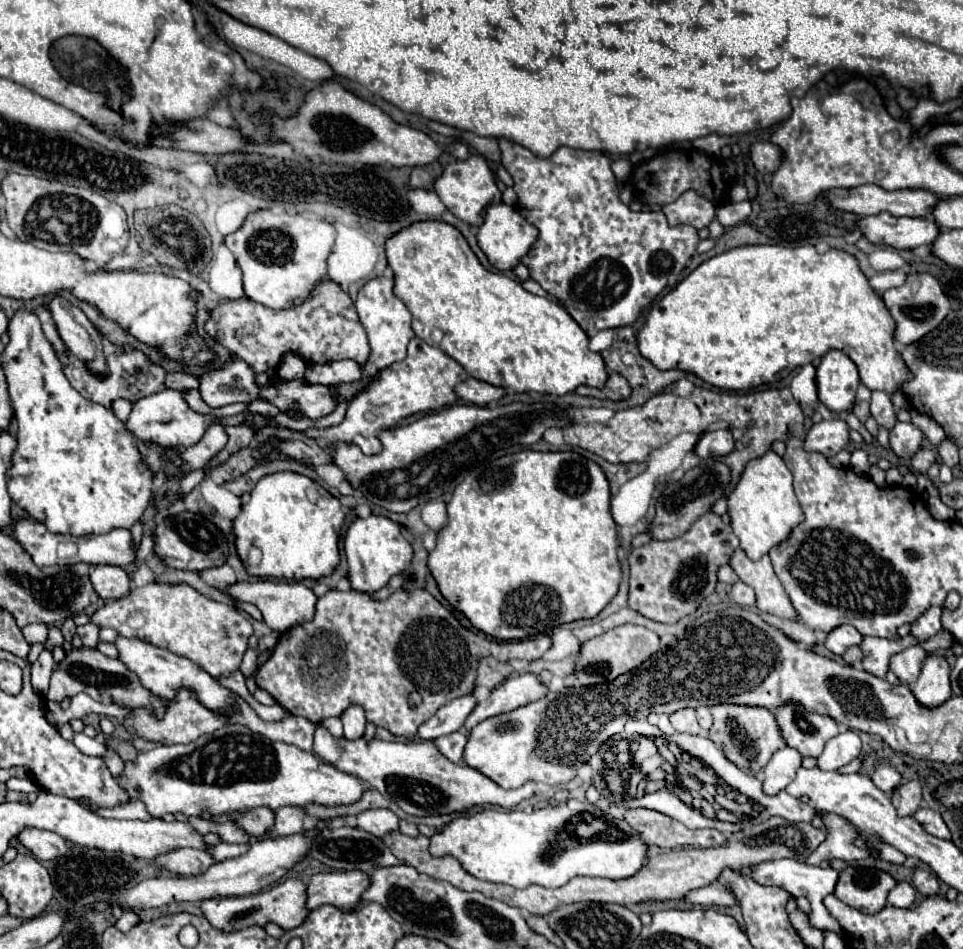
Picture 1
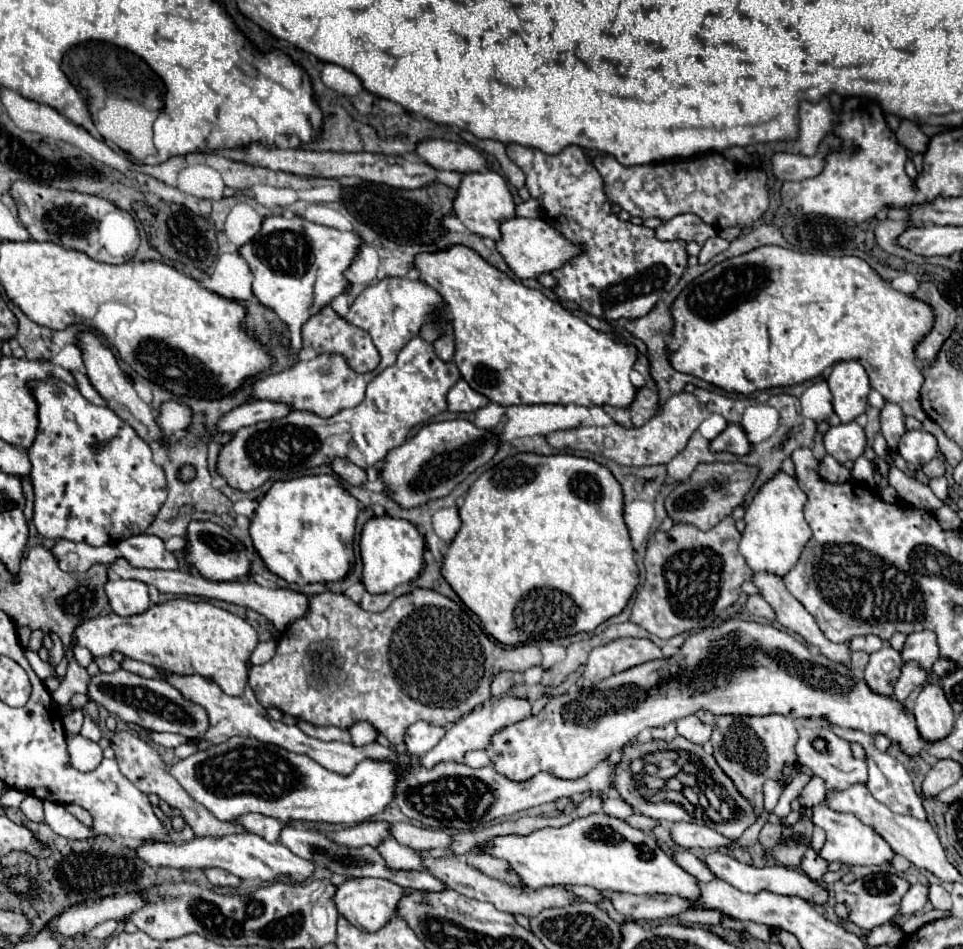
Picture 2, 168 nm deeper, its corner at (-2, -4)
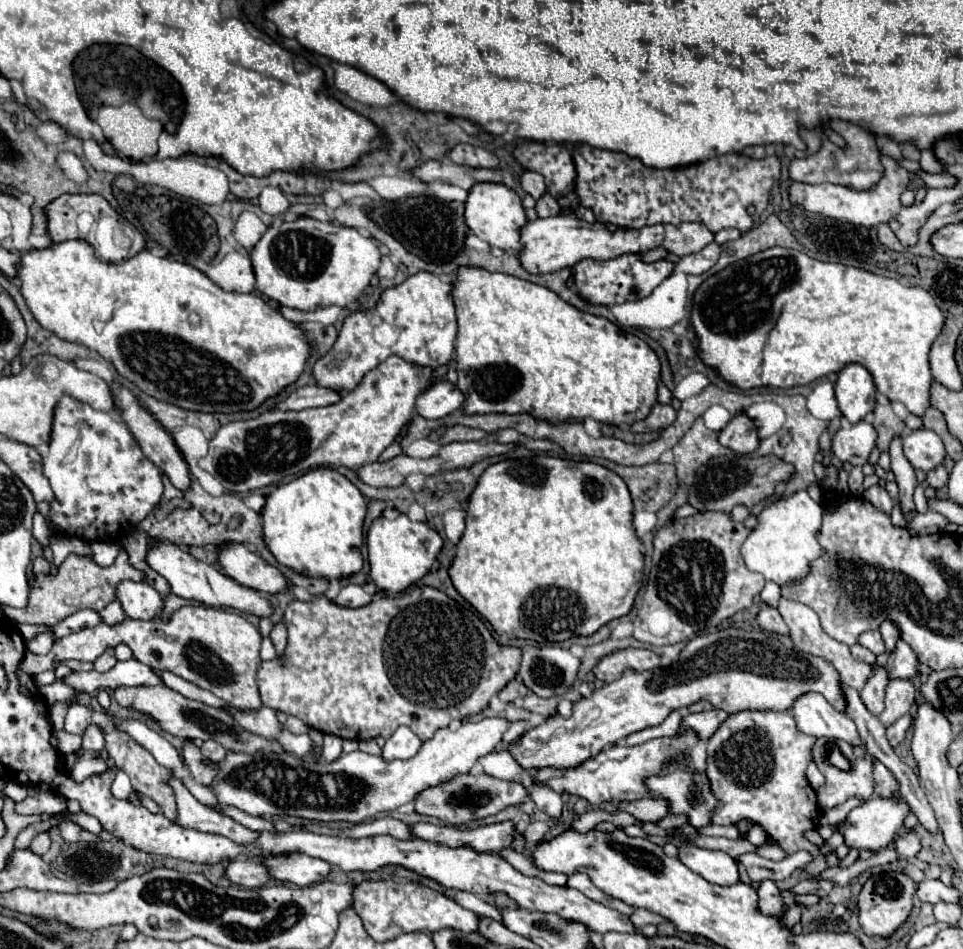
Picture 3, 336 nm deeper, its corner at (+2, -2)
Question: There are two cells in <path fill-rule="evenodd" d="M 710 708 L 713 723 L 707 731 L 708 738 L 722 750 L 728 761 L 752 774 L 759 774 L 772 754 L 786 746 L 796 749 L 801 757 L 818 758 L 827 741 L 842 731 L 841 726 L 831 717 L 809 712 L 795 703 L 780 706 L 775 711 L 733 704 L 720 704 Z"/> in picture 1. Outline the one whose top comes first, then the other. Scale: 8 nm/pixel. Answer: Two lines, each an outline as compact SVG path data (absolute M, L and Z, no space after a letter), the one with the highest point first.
M789 703L773 711L787 747L793 747L801 757L820 757L829 741L839 735L841 726L826 715L805 710Z
M720 704L710 708L713 723L707 731L708 738L722 750L726 759L739 769L759 774L772 758L772 754L787 746L776 717L770 709L733 704Z

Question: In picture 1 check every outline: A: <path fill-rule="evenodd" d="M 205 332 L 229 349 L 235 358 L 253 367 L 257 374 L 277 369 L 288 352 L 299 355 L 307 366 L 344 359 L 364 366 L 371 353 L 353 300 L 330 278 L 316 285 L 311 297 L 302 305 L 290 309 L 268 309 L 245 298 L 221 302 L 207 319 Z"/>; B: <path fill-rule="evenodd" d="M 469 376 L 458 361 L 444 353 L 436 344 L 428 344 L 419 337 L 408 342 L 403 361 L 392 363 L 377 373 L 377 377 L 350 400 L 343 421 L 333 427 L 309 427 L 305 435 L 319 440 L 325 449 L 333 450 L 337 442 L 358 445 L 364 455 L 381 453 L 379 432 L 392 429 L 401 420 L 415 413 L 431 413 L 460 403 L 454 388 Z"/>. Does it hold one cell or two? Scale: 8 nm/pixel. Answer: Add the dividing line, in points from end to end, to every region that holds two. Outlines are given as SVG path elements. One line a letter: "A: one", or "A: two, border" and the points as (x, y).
A: one
B: one

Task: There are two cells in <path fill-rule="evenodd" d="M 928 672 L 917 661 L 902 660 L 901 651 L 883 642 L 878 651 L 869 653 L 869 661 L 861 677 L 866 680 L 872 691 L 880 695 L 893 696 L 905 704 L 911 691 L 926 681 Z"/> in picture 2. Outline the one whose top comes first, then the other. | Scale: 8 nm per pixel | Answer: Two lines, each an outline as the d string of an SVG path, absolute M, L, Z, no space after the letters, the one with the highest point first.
M883 642L881 649L869 653L869 661L861 677L872 691L880 695L894 696L894 686L900 678L903 664L905 661L902 660L901 651L891 647L889 642Z
M907 661L903 664L901 675L894 686L894 696L898 702L905 704L911 691L920 687L926 681L928 672L922 669L917 661Z

